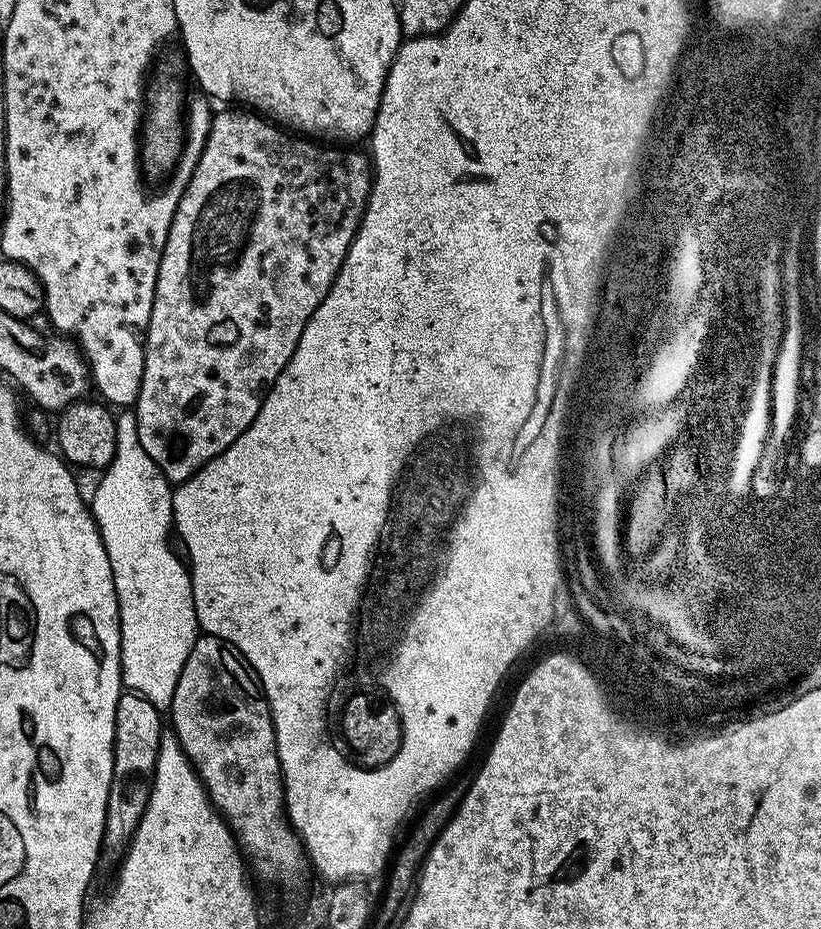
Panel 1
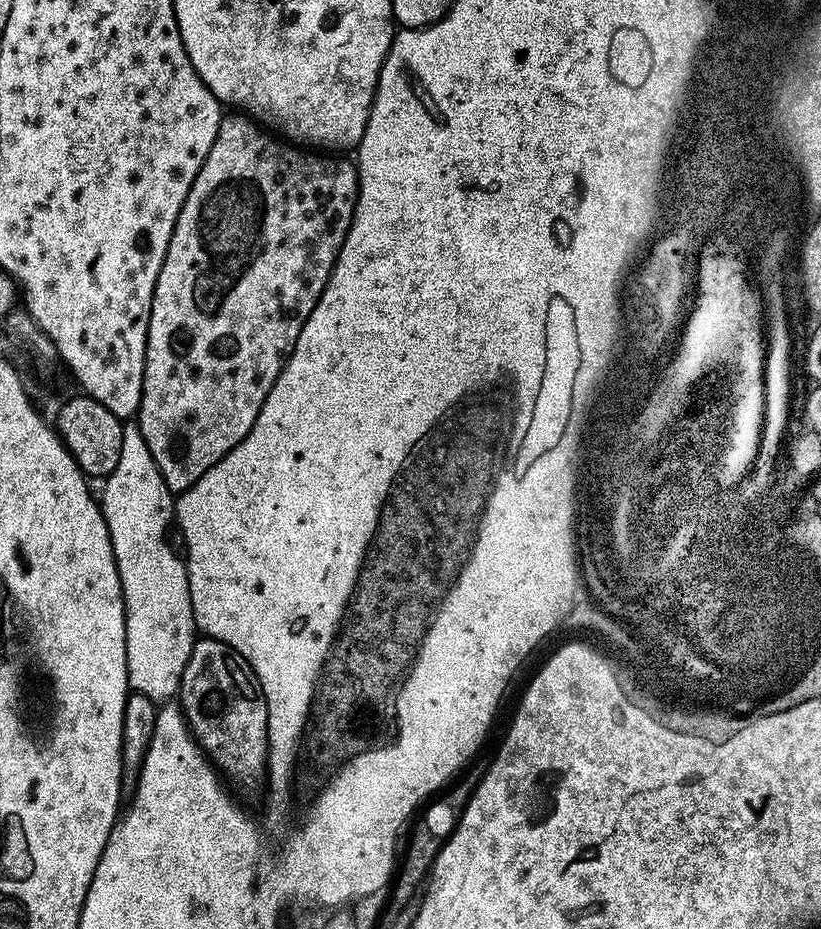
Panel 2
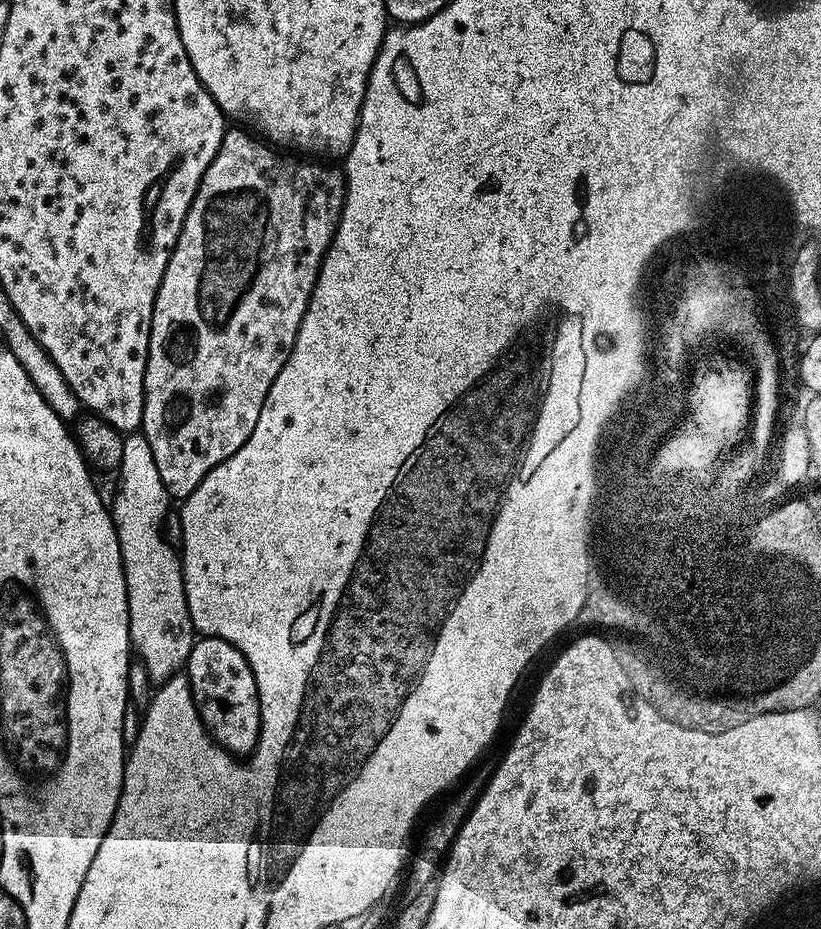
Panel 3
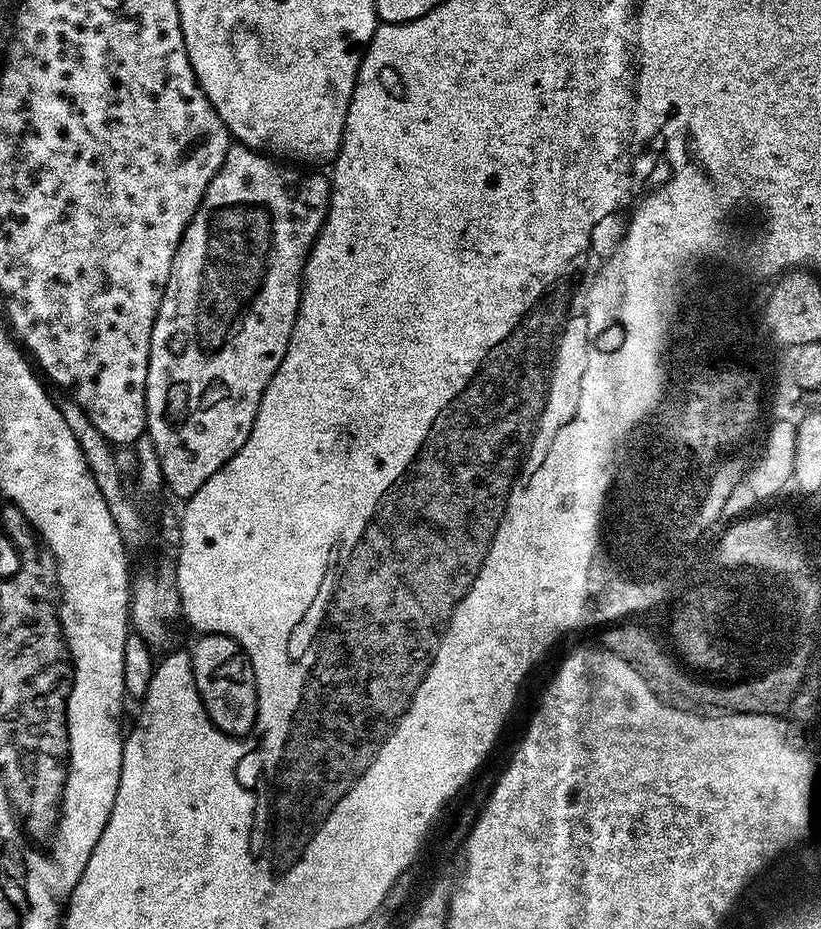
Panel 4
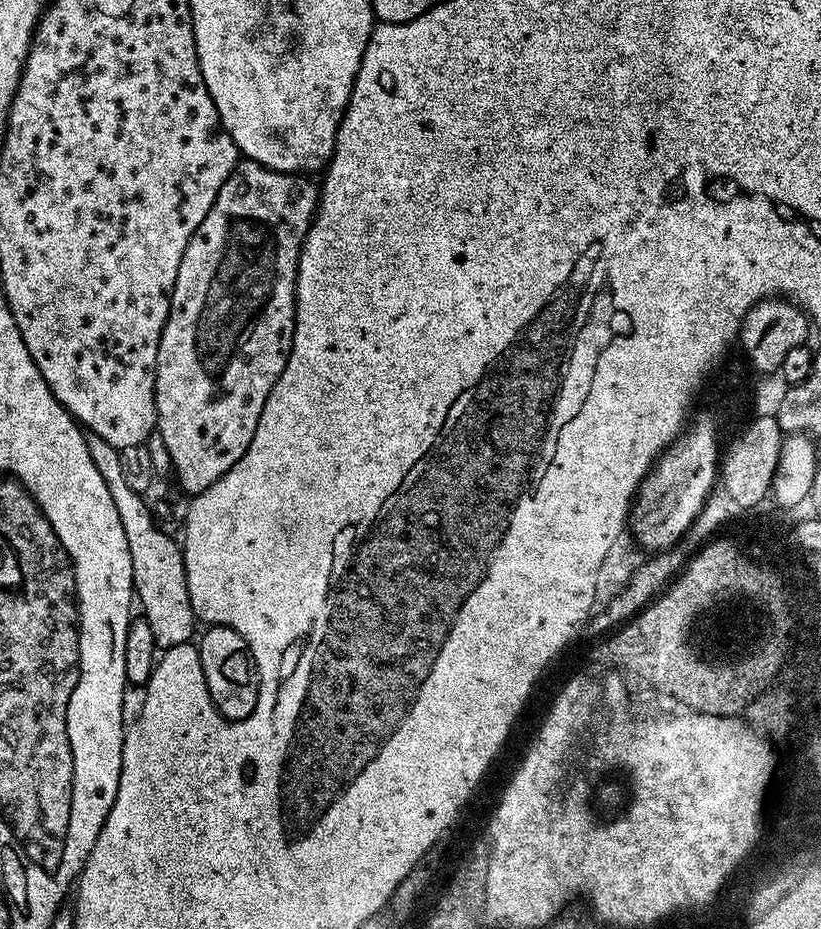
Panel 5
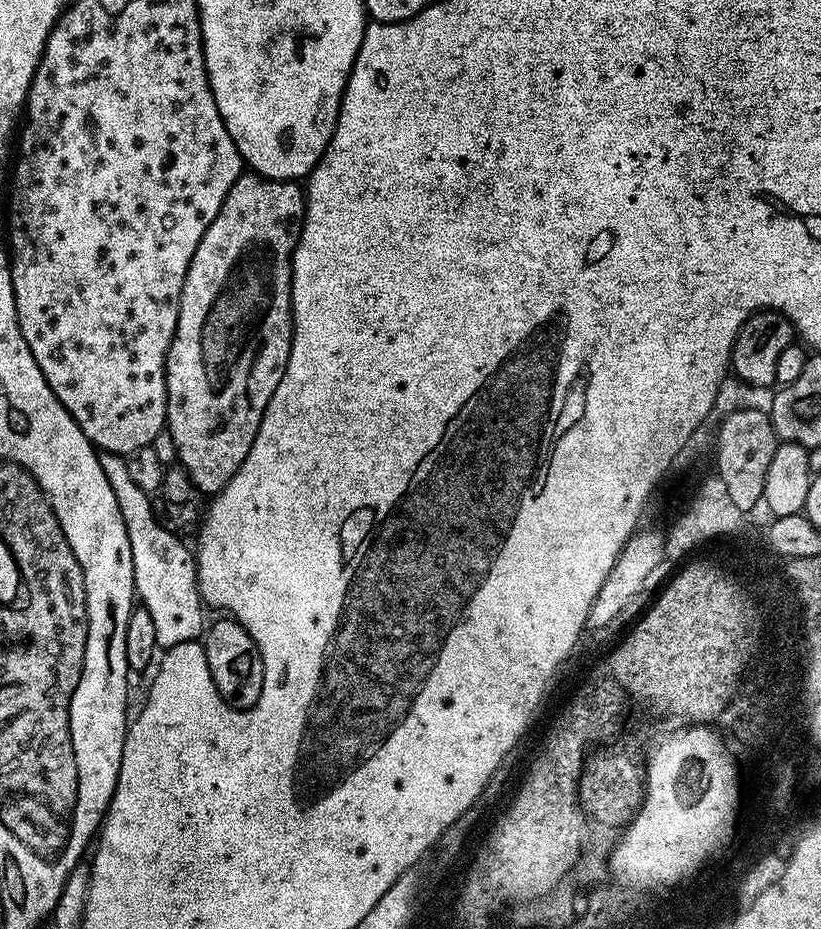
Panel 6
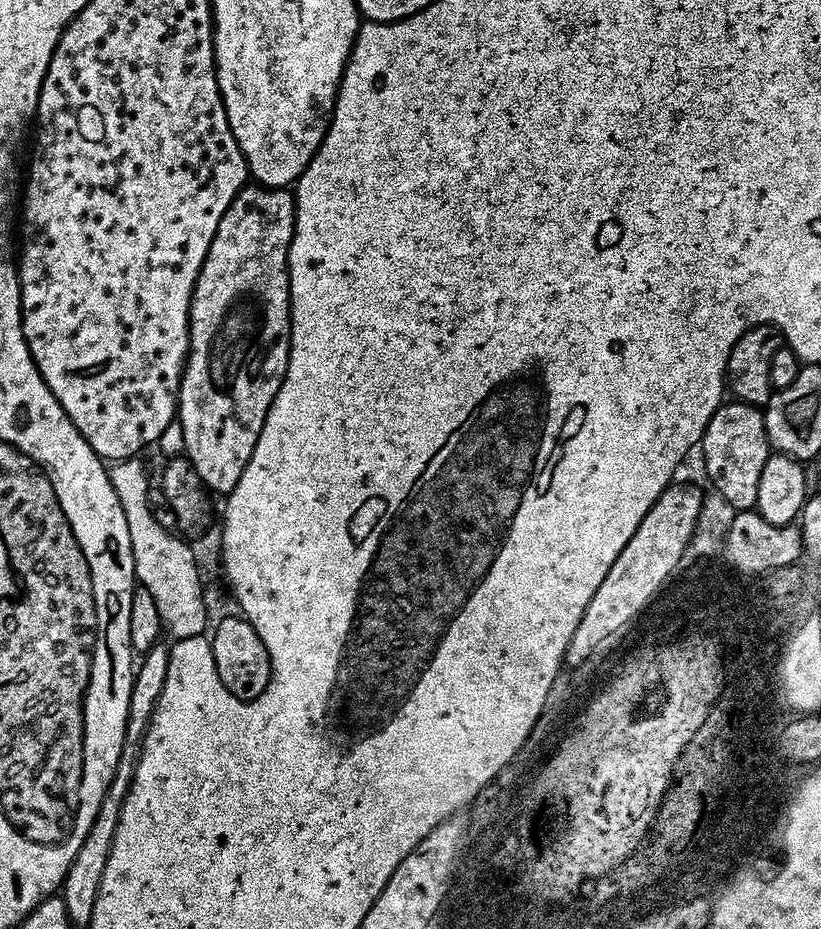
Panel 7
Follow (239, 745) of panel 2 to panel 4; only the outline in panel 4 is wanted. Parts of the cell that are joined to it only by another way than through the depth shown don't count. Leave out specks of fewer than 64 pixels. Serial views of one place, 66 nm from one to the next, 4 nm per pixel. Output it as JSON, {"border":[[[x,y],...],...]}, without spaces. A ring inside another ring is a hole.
{"border":[[[209,632],[199,637],[193,648],[190,648],[194,682],[198,686],[198,694],[202,698],[202,706],[214,722],[228,736],[245,737],[256,725],[256,711],[258,710],[258,694],[256,693],[256,675],[252,669],[252,661],[244,652],[244,648],[233,636],[223,636],[221,632]]]}

